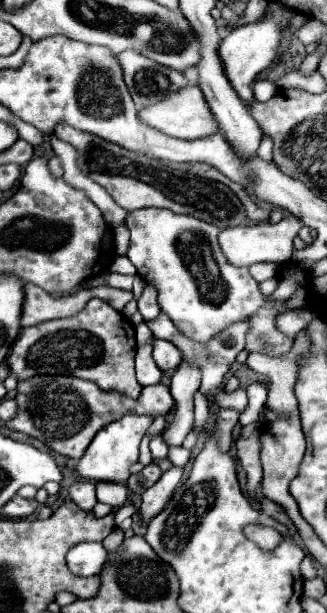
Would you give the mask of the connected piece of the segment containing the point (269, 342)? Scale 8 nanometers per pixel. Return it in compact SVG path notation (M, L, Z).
M262 308L262 312L256 312L256 316L250 316L250 332L246 340L246 350L266 350L268 354L284 354L292 346L292 340L280 334L274 328L274 316L282 312L276 308Z

